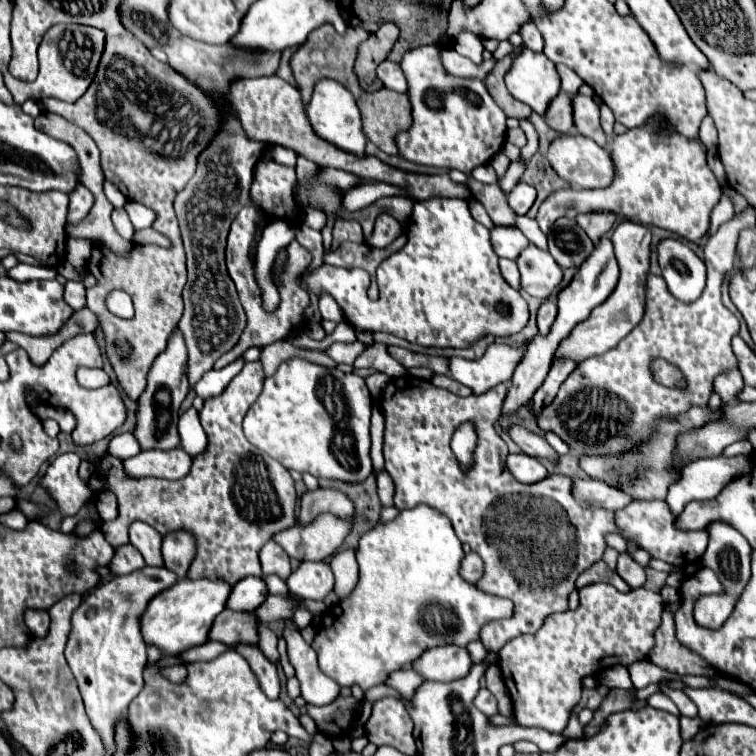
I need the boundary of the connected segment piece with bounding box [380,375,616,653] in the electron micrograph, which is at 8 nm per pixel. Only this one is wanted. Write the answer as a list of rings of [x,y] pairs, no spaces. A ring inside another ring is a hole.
[[[404,375],[400,379],[392,379],[386,385],[380,401],[386,415],[386,431],[384,431],[386,471],[392,475],[396,485],[394,505],[398,509],[412,509],[424,503],[444,513],[452,521],[452,527],[458,539],[462,543],[468,543],[470,549],[476,551],[484,561],[484,575],[482,579],[476,581],[476,587],[480,587],[480,591],[490,595],[508,597],[514,603],[512,619],[492,621],[480,629],[480,641],[492,653],[498,653],[506,641],[518,635],[536,633],[548,615],[566,611],[568,595],[576,589],[574,583],[578,575],[586,571],[592,563],[600,561],[606,549],[604,535],[616,533],[612,511],[606,511],[600,507],[584,509],[574,501],[570,477],[548,475],[540,483],[532,483],[532,485],[522,485],[522,483],[516,483],[516,479],[512,479],[512,473],[508,473],[502,461],[502,455],[508,455],[506,443],[494,429],[494,423],[502,411],[504,397],[506,397],[506,385],[496,385],[478,397],[474,395],[458,397],[446,389],[434,387],[426,379]],[[464,421],[472,421],[480,433],[478,453],[474,455],[476,463],[470,473],[460,471],[458,461],[450,449],[452,433]]]

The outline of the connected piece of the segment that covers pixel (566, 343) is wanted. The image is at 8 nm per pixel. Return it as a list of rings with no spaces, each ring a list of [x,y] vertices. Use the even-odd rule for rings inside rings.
[[[624,221],[614,229],[612,243],[616,249],[618,265],[620,265],[620,281],[618,281],[616,289],[612,291],[612,295],[602,305],[598,305],[584,323],[576,325],[576,329],[570,333],[570,337],[566,337],[560,343],[556,357],[562,355],[566,359],[574,359],[576,363],[582,363],[588,357],[606,353],[608,349],[616,347],[644,317],[646,275],[648,275],[648,267],[650,267],[650,229],[640,223]]]

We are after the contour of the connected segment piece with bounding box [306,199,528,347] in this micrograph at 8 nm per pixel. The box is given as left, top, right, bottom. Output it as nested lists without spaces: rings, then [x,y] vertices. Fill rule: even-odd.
[[[426,199],[414,205],[414,213],[408,221],[408,243],[378,267],[378,301],[368,299],[370,276],[363,269],[356,271],[324,263],[306,277],[306,285],[316,295],[320,291],[330,293],[354,329],[392,333],[422,347],[468,347],[472,341],[486,335],[506,337],[518,333],[528,321],[526,301],[500,275],[498,257],[490,245],[490,231],[472,219],[464,199]],[[498,303],[508,307],[508,315],[498,311]]]

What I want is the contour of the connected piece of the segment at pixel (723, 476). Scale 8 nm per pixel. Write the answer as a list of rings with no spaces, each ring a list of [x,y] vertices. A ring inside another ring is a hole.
[[[736,455],[736,457],[716,457],[716,459],[696,459],[692,463],[688,463],[684,469],[682,469],[682,477],[668,489],[668,495],[666,495],[666,503],[672,511],[672,515],[678,515],[686,503],[698,499],[698,501],[706,501],[706,499],[714,499],[722,489],[724,485],[728,485],[732,479],[740,477],[740,475],[748,475],[748,471],[752,471],[752,459],[746,457],[746,455]]]

